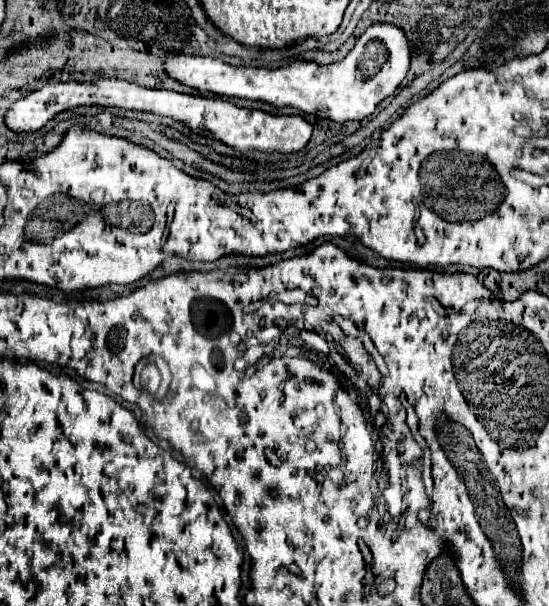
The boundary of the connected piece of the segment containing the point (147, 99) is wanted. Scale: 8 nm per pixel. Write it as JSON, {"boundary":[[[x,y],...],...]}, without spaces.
{"boundary":[[[100,79],[92,83],[48,83],[38,91],[18,99],[6,113],[6,125],[14,131],[38,131],[42,129],[56,113],[76,109],[80,105],[104,105],[104,107],[122,107],[122,109],[136,109],[136,111],[150,111],[156,115],[172,117],[194,131],[210,131],[214,139],[232,145],[240,151],[280,151],[292,153],[302,149],[312,137],[312,125],[302,115],[272,115],[260,109],[246,109],[236,107],[230,101],[222,99],[208,99],[200,95],[186,95],[166,89],[148,89],[136,83],[120,81],[120,79]]]}

